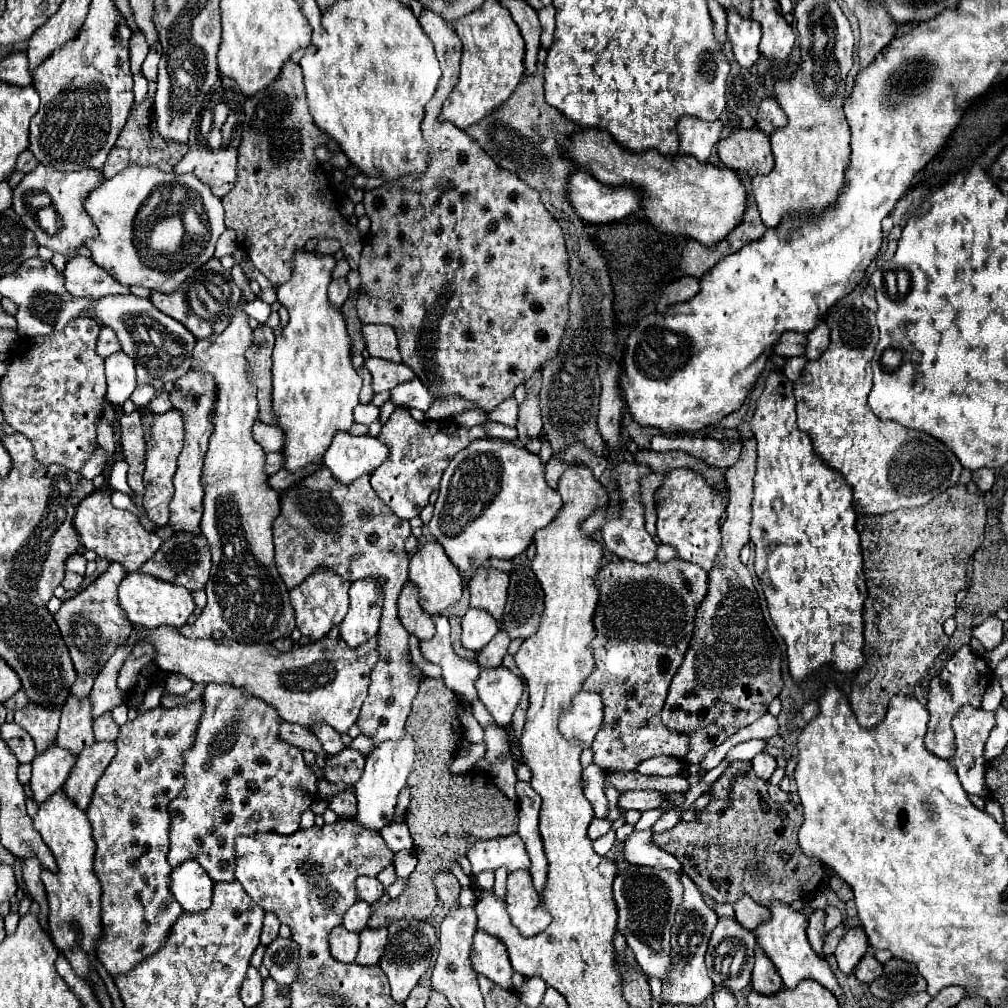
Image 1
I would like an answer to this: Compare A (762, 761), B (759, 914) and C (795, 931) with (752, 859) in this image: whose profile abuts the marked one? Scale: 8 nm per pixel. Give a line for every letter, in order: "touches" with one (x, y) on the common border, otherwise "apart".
A: touches (756, 774)
B: touches (752, 899)
C: touches (779, 902)

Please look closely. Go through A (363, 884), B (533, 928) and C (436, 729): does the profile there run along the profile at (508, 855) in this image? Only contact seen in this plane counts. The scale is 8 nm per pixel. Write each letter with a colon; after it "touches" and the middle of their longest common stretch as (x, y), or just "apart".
A: apart
B: touches (518, 870)
C: touches (488, 838)

